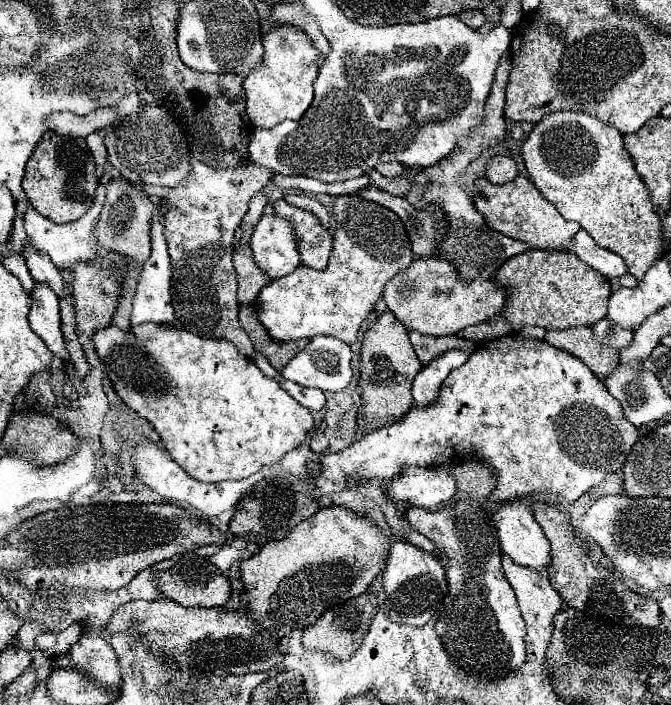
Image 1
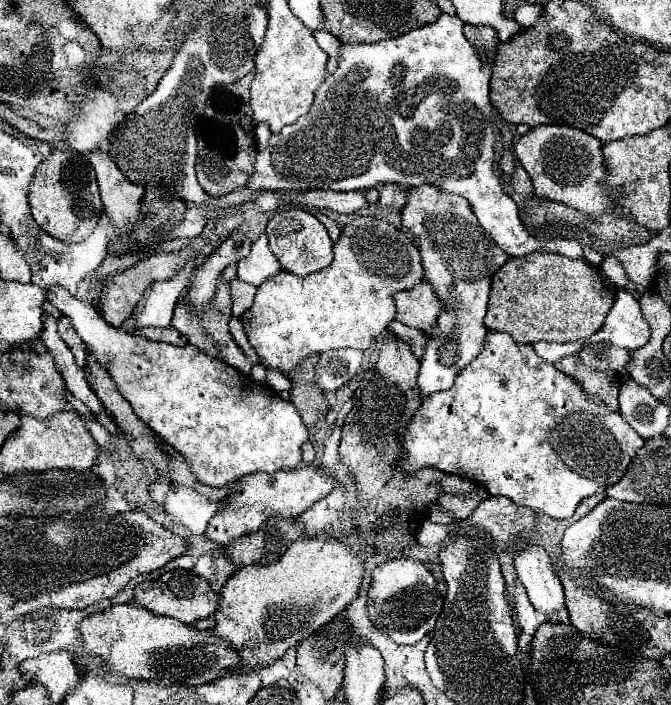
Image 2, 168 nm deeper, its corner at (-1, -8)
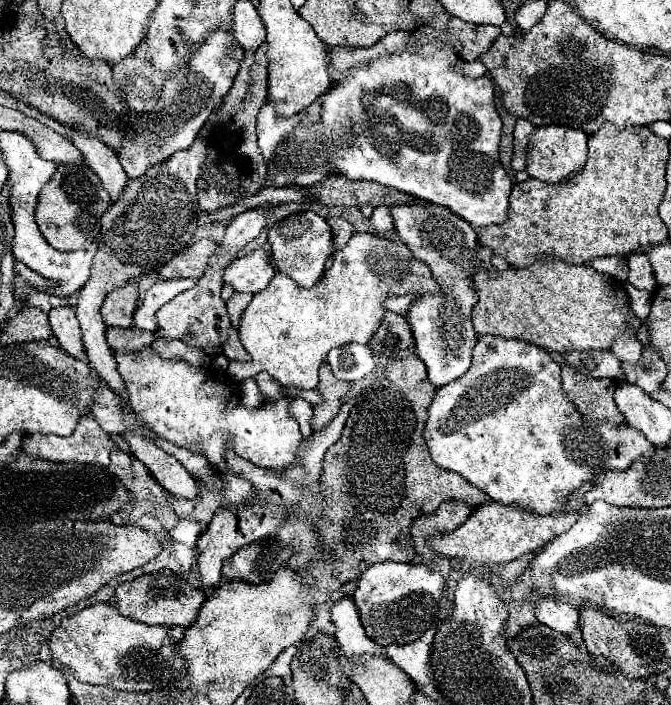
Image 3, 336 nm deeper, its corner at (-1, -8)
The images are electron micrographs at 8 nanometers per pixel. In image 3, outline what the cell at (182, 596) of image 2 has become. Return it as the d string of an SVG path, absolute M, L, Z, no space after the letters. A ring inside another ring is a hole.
M137 577L133 581L125 581L121 583L115 593L119 591L119 601L117 603L117 611L123 617L129 617L133 621L141 621L145 625L167 625L167 627L189 627L195 623L195 617L203 605L203 601L207 599L205 593L201 589L191 587L187 581L183 579L155 579L151 577Z

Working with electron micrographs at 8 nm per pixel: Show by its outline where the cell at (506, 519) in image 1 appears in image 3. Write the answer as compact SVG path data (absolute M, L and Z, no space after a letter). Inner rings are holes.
M545 599L539 601L535 607L537 621L551 627L557 633L563 633L567 637L579 635L581 625L579 625L579 611L567 603L555 601L555 599Z

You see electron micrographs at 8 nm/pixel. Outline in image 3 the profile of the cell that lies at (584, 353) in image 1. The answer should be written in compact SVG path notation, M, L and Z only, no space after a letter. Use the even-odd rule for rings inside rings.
M563 365L565 397L579 409L579 413L583 413L589 423L623 423L623 415L617 411L613 401L615 389L615 379L585 379L585 375L577 375L571 367Z

